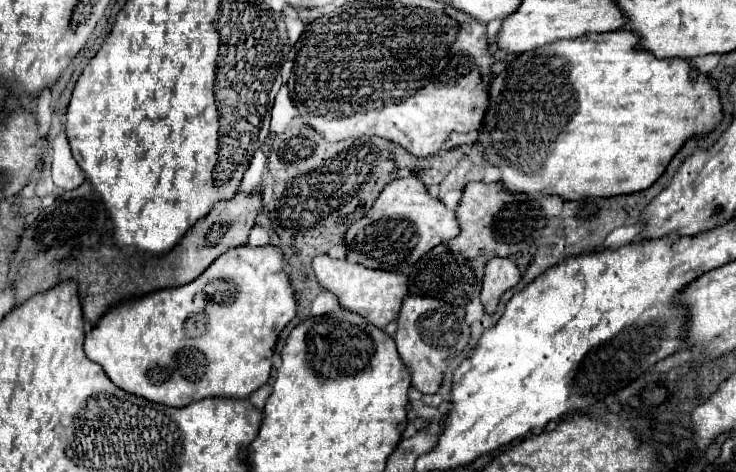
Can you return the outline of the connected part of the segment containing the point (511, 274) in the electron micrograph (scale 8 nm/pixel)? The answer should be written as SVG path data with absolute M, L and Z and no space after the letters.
M494 257L492 261L488 261L488 269L486 269L484 285L480 293L480 301L486 313L494 313L502 293L514 287L518 281L520 281L520 271L512 259Z

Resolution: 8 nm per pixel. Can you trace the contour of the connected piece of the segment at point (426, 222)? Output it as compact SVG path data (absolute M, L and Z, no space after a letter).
M410 175L388 183L366 217L348 229L346 259L372 269L402 271L436 245L454 239L456 233L460 233L460 225L454 211L448 209L440 199L432 197L418 177Z

